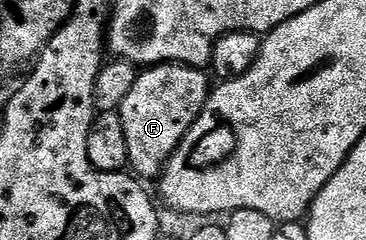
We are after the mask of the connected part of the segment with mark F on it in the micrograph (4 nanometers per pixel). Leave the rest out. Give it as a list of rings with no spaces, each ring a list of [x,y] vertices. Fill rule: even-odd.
[[[157,64],[145,67],[137,75],[130,94],[126,94],[126,102],[118,109],[122,130],[126,130],[128,168],[137,177],[159,177],[164,163],[203,110],[210,91],[208,80],[210,76],[205,69],[191,68],[188,64]]]

